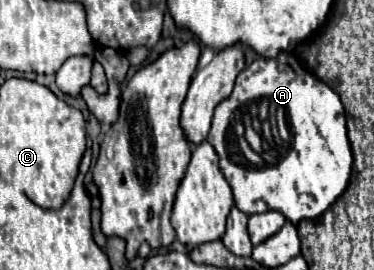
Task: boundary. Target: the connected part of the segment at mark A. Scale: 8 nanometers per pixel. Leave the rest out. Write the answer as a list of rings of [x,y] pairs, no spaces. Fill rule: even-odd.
[[[281,53],[277,55],[277,59],[255,59],[249,67],[245,67],[235,81],[235,89],[229,95],[229,99],[221,101],[215,109],[213,121],[211,121],[211,133],[207,137],[207,141],[213,145],[213,149],[219,155],[219,167],[223,177],[227,179],[227,183],[231,185],[233,191],[233,199],[235,199],[235,207],[239,211],[243,211],[245,215],[253,215],[253,213],[265,213],[265,211],[279,211],[283,213],[283,217],[287,221],[291,221],[293,225],[297,225],[303,219],[317,219],[321,217],[347,189],[349,185],[349,177],[351,177],[351,167],[353,167],[353,155],[351,155],[351,145],[347,139],[347,127],[345,127],[345,109],[343,103],[339,99],[339,95],[327,87],[321,79],[317,79],[315,75],[311,75],[309,71],[305,71],[297,59],[289,53]]]

